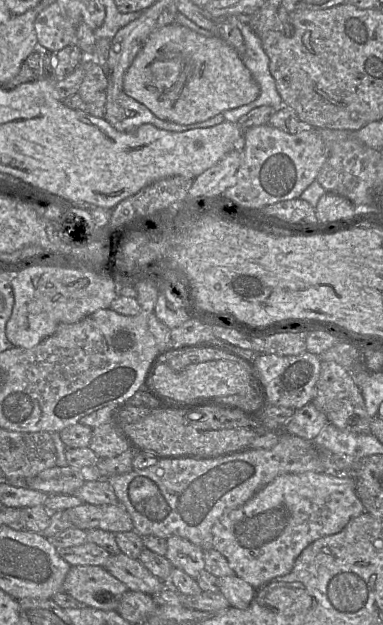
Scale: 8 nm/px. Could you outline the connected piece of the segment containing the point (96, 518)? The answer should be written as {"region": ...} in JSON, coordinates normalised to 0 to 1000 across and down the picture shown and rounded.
{"region":[[[311,803],[300,808],[243,808],[217,805],[170,814],[196,845],[214,848],[264,846],[295,853],[350,848],[345,829]]]}

